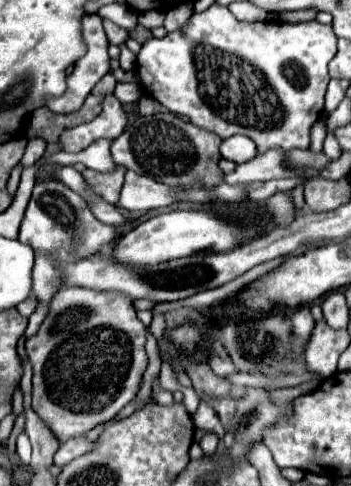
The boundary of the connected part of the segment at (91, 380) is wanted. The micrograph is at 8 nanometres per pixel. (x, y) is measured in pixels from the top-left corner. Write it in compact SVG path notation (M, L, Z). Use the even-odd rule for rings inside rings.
M62 288L58 290L58 294L54 294L54 298L50 300L50 310L42 322L42 326L38 328L38 332L28 338L26 342L26 354L30 358L34 376L32 376L32 410L42 418L42 422L52 430L52 434L58 438L58 442L66 442L70 438L78 438L82 434L86 434L88 430L106 424L108 420L112 420L130 400L136 398L140 386L142 386L142 376L144 370L148 366L148 356L146 356L146 326L142 322L138 322L136 318L136 310L132 306L132 300L126 298L124 294L110 294L110 292L94 292L94 290L86 290L86 288Z

